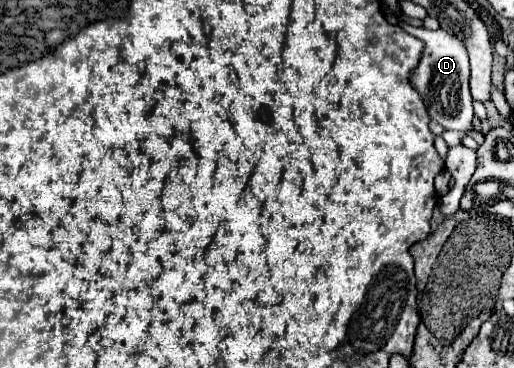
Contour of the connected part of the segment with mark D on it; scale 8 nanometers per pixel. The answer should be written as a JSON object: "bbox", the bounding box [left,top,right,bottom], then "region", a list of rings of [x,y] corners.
{"bbox":[402,24,474,130],"region":[[[402,24],[406,32],[420,38],[426,48],[422,52],[418,68],[412,72],[412,86],[422,94],[422,100],[428,108],[428,114],[432,120],[442,124],[446,130],[470,130],[474,112],[472,112],[472,96],[468,88],[470,78],[470,58],[468,48],[464,46],[462,38],[456,38],[454,34],[448,34],[446,30],[426,30],[426,28],[414,28],[408,24]]]}

